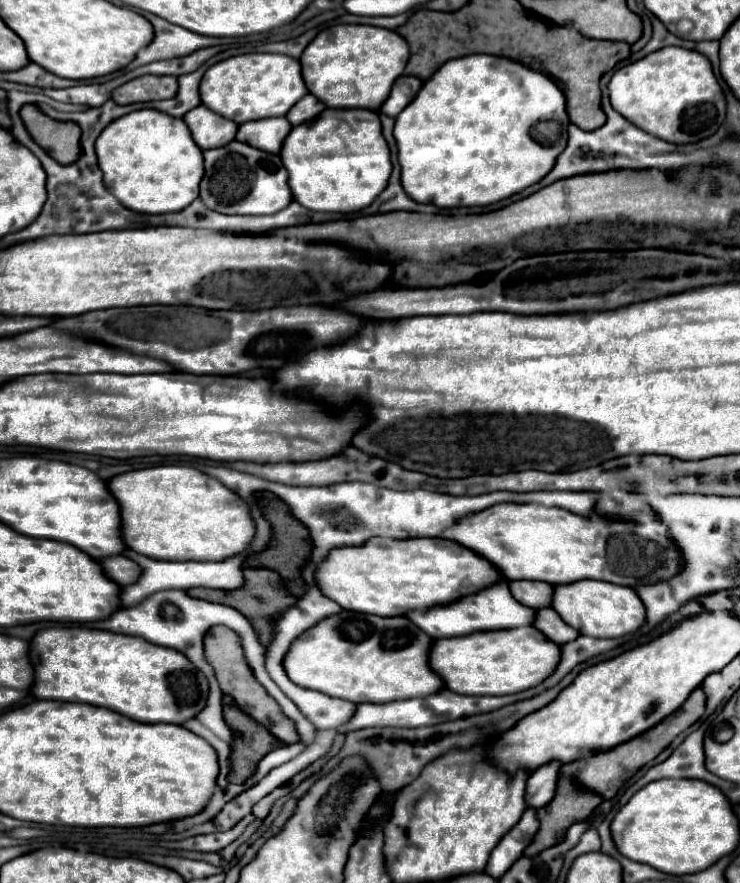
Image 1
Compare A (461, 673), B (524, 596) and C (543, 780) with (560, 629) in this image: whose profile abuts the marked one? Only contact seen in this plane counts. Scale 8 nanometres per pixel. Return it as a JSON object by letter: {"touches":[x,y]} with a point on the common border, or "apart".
{"A":{"touches":[545,635]},"B":{"touches":[543,607]},"C":"apart"}

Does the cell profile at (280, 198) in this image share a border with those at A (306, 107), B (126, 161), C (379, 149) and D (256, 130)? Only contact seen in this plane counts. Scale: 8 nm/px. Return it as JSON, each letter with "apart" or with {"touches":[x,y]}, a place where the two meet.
{"A":"apart","B":{"touches":[203,174]},"C":{"touches":[287,176]},"D":{"touches":[255,147]}}

